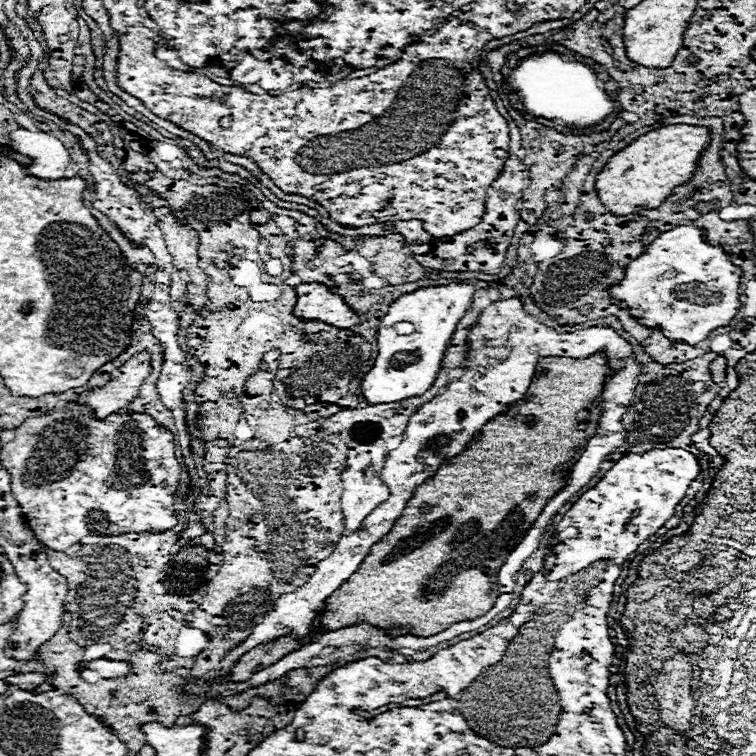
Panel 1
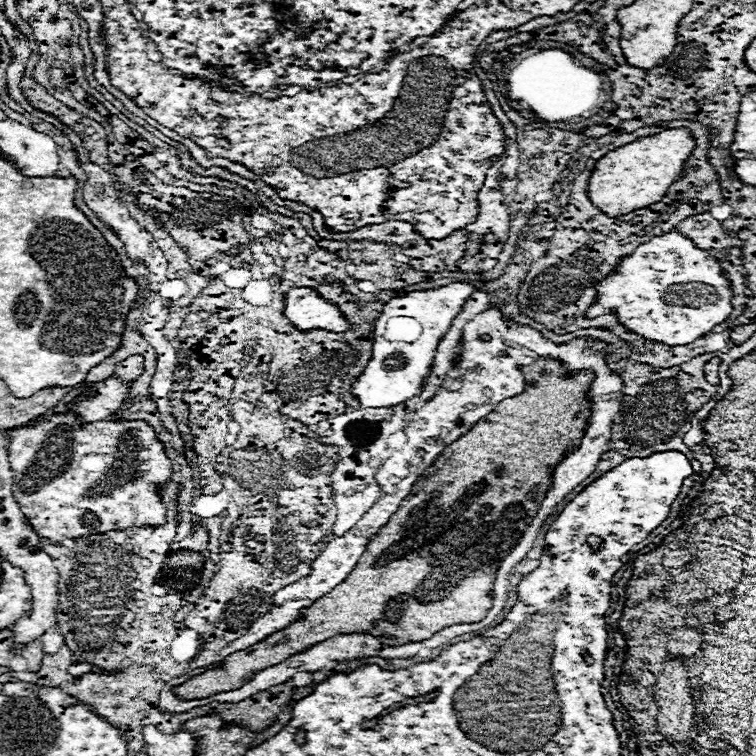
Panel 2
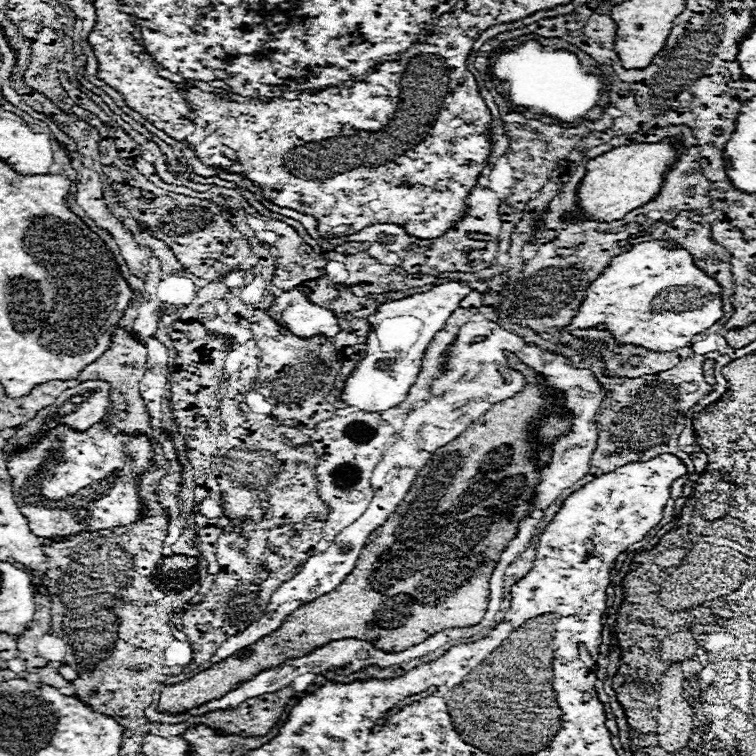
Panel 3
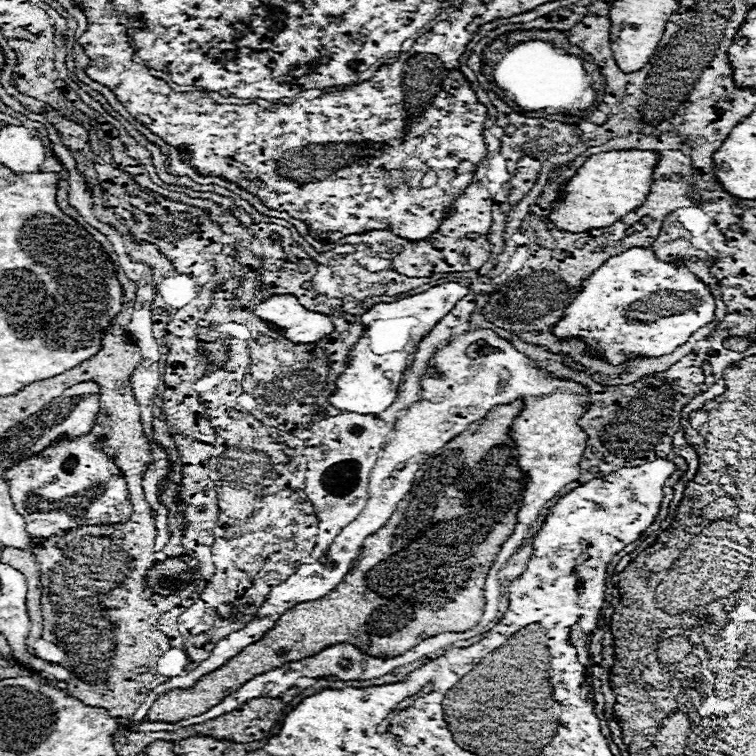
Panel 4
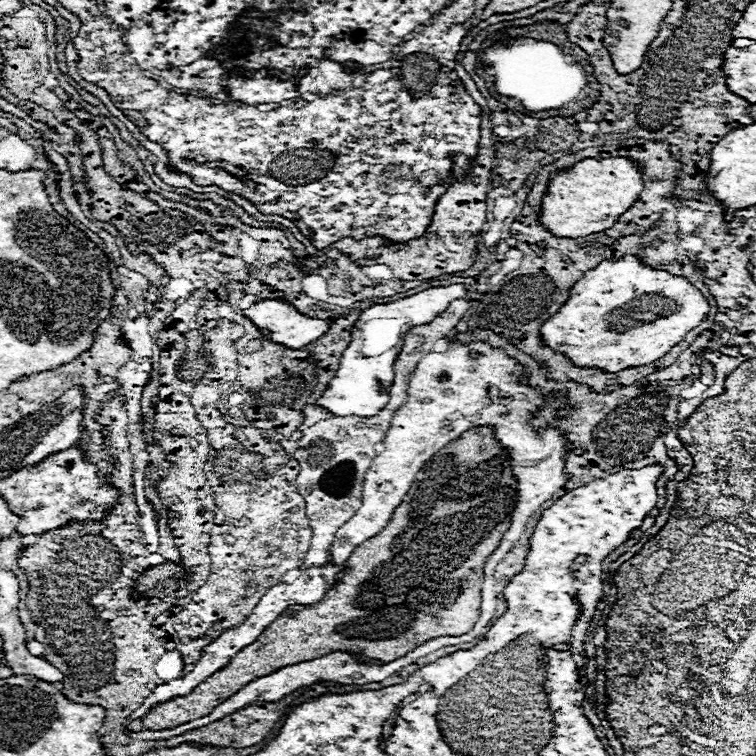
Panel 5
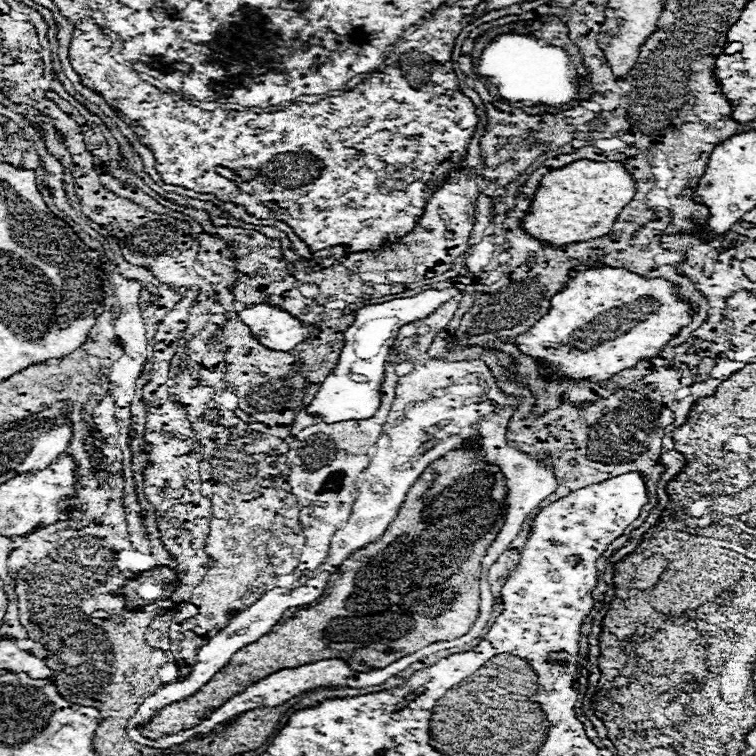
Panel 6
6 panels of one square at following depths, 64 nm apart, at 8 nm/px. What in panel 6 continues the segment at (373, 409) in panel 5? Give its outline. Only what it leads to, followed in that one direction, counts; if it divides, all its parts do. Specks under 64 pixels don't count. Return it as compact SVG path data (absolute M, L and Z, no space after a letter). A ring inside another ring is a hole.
M456 286L446 290L424 290L410 298L398 298L384 304L370 304L356 310L356 318L352 326L344 332L344 348L340 352L338 364L334 372L322 382L320 392L308 406L310 414L322 416L324 422L342 422L342 420L364 420L376 414L380 408L380 388L384 382L386 358L390 354L392 342L396 340L398 330L404 324L414 320L422 320L430 316L444 302L458 298L460 290Z

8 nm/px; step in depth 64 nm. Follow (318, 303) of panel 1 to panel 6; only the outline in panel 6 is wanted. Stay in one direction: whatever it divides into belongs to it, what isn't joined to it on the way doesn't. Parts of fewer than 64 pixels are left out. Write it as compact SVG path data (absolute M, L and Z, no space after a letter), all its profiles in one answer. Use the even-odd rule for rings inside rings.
M254 304L238 312L238 316L244 324L250 326L256 340L270 350L290 352L308 336L320 334L318 326L304 324L290 312L272 304Z

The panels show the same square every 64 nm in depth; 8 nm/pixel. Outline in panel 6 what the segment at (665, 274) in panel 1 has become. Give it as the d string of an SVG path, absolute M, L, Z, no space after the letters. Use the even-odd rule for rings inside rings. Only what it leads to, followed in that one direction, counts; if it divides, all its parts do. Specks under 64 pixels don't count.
M598 266L580 272L558 292L550 312L516 342L524 354L546 358L572 378L608 380L640 360L656 358L692 322L692 306L680 298L680 288L666 278L646 278L628 268Z

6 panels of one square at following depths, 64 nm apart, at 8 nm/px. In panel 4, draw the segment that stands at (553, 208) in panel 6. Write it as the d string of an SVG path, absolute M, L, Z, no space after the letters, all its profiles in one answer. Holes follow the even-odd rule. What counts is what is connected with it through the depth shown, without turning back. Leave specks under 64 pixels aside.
M610 150L590 156L566 184L566 196L562 202L554 204L550 220L558 230L566 232L584 232L614 224L618 218L646 202L658 160L660 154L654 150Z

